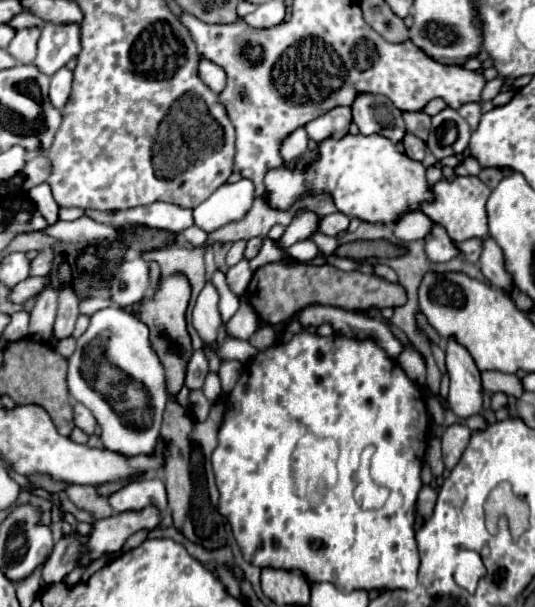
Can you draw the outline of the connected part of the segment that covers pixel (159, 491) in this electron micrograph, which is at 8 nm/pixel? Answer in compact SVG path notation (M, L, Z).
M146 478L132 482L108 498L116 512L144 510L144 506L156 506L160 512L166 510L166 490L164 482L158 478Z

